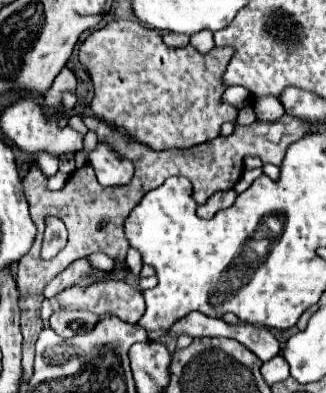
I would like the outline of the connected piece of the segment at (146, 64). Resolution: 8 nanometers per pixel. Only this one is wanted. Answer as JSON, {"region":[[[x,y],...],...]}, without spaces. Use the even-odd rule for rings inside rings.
{"region":[[[114,20],[108,26],[94,30],[78,50],[78,58],[88,68],[94,82],[94,98],[90,104],[92,114],[106,124],[124,128],[132,140],[140,140],[156,150],[190,148],[214,140],[224,122],[236,122],[238,108],[220,102],[220,96],[226,90],[222,74],[230,56],[232,48],[212,48],[208,54],[200,54],[190,44],[184,48],[168,48],[156,30],[144,28],[134,20]]]}

